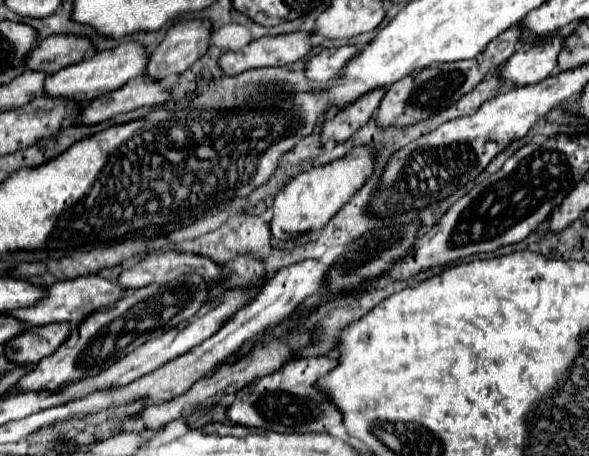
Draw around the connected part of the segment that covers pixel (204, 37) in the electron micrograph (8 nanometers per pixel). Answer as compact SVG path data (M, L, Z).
M180 20L168 28L162 44L150 54L148 76L166 80L166 76L182 74L210 48L210 20Z

